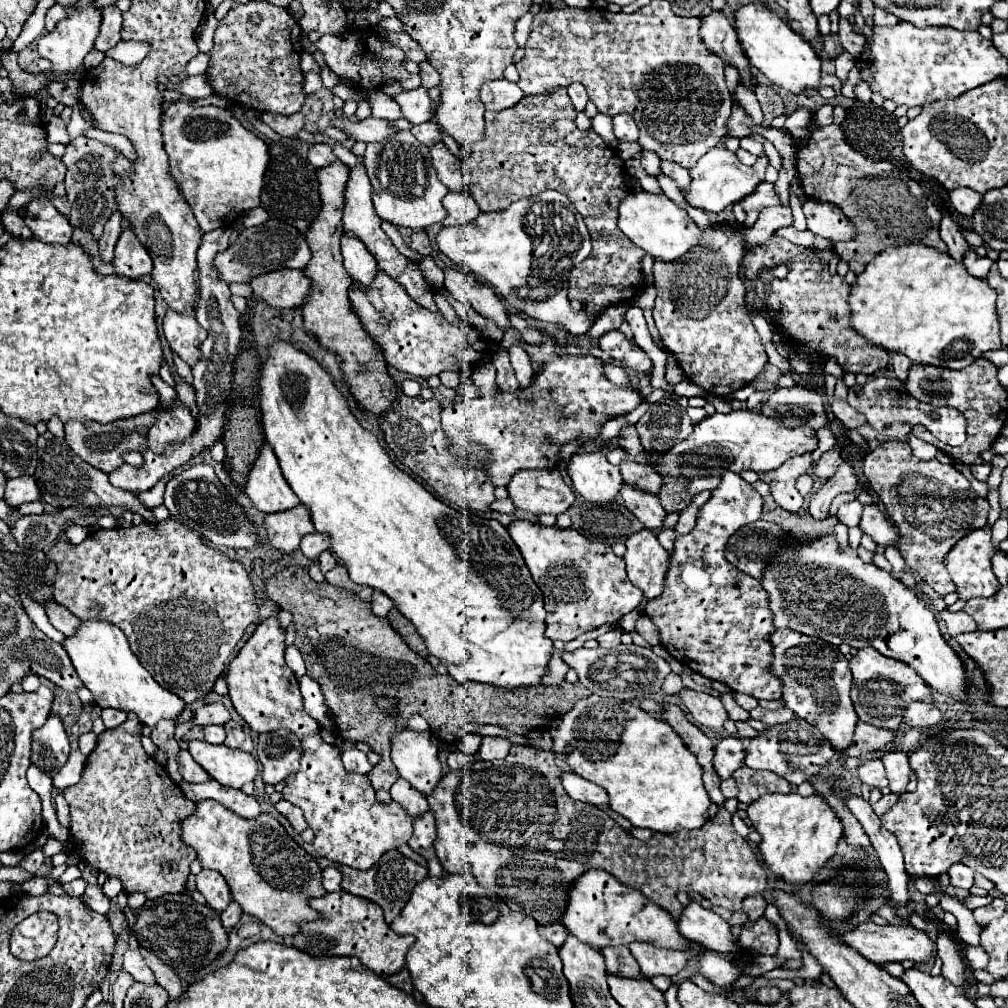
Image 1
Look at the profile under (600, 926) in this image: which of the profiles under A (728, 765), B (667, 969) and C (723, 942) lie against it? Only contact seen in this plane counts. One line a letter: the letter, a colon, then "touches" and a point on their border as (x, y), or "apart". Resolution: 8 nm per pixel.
A: apart
B: touches (658, 944)
C: touches (682, 935)

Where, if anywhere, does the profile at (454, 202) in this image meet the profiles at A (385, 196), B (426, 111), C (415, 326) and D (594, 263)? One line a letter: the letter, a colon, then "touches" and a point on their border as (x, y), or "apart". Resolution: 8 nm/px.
A: touches (444, 205)
B: apart
C: apart
D: touches (474, 200)

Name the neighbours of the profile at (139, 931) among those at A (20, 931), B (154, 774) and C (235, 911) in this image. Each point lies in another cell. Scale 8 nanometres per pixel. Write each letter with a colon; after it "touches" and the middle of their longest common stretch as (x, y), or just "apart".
A: apart
B: touches (165, 894)
C: touches (222, 923)

